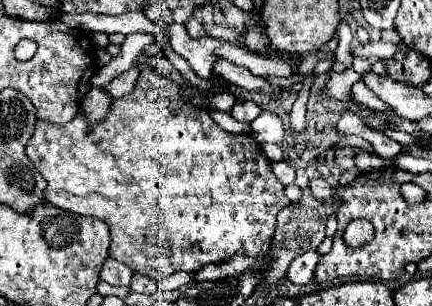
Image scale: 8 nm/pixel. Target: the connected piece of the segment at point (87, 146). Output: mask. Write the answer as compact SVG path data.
M137 62L139 70L141 70L141 78L135 86L133 92L129 92L123 98L117 98L111 102L109 112L105 114L105 118L101 122L89 122L89 118L85 116L85 112L77 112L73 120L65 122L65 124L53 124L49 120L37 120L35 124L35 132L31 136L31 140L27 142L27 156L29 160L35 164L35 168L41 172L41 176L47 180L47 188L45 188L45 202L63 208L63 210L71 210L75 214L83 214L83 216L93 216L99 218L103 222L109 224L111 230L111 248L109 254L127 264L133 272L145 274L157 282L161 282L163 278L185 270L185 272L197 272L201 270L205 264L213 264L213 262L221 262L233 254L243 254L243 256L255 256L255 254L263 254L269 248L269 242L273 238L275 232L275 224L277 224L277 214L285 208L291 206L291 200L283 194L283 184L279 182L279 178L273 174L271 170L271 160L267 158L267 154L263 152L263 148L251 138L251 136L241 136L241 134L231 134L221 130L215 122L211 122L205 112L201 108L197 108L195 104L187 102L183 98L182 88L173 80L159 76L147 62Z

